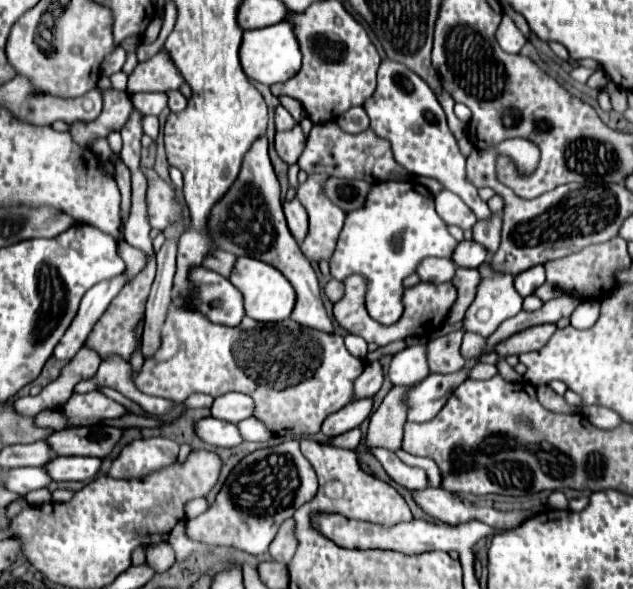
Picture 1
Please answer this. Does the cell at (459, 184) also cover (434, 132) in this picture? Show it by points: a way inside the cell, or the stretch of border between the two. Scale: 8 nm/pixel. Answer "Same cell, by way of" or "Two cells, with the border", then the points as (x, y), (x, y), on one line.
Same cell, by way of (441, 169)

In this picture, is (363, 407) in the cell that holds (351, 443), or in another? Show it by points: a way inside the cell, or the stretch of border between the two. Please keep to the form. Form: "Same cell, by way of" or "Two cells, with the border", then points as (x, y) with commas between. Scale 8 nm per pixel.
Two cells, with the border (330, 439), (334, 436), (342, 435), (344, 434), (344, 432), (349, 432), (354, 428), (359, 428)

